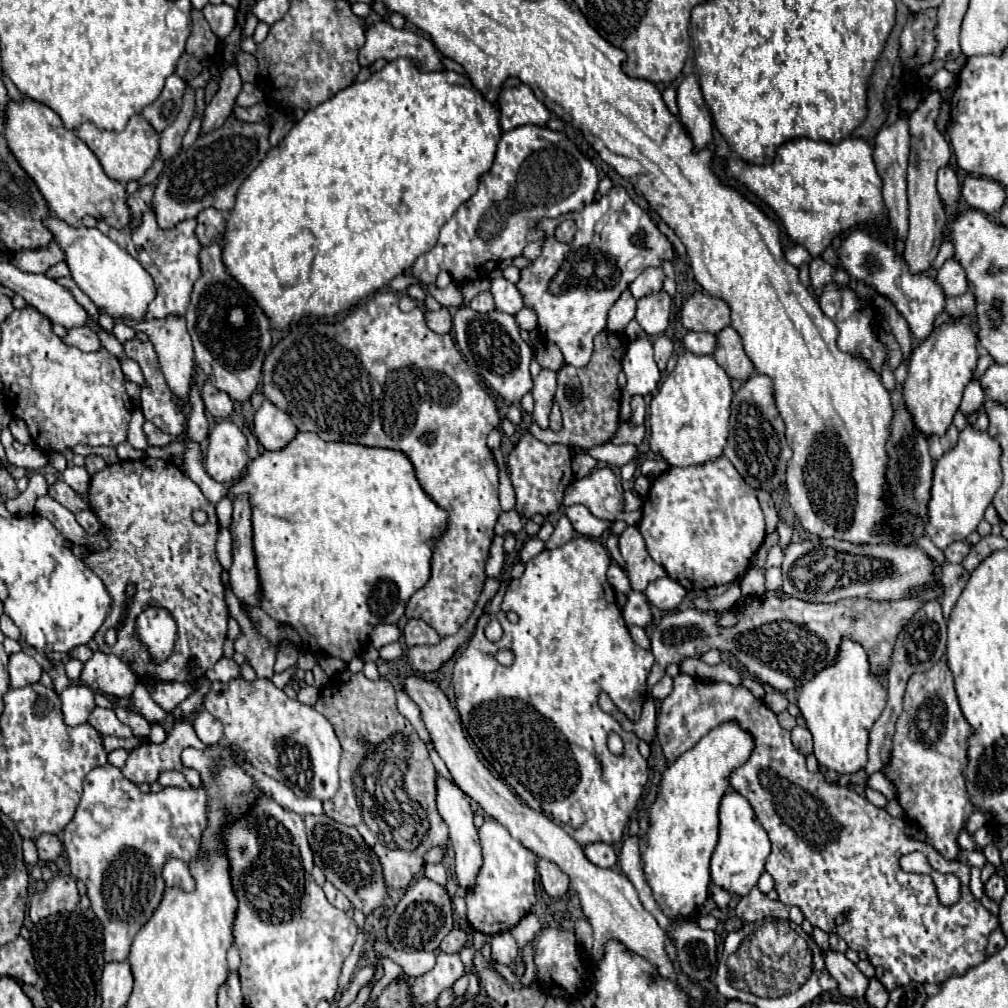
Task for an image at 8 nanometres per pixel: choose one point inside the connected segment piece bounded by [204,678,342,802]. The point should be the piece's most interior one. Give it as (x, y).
(291, 742)

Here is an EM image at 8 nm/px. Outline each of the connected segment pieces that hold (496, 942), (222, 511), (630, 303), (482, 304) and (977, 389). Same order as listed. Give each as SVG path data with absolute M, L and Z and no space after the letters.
M510 932L504 934L496 934L492 938L492 958L500 964L512 964L518 958L520 950L518 944L514 940L514 936Z
M222 498L216 504L216 514L218 514L218 522L222 528L230 528L232 524L232 502L228 498Z
M624 290L622 296L614 302L614 306L608 312L606 330L608 332L614 332L614 334L624 332L624 328L634 318L634 314L636 314L636 300L632 298L632 294L628 290Z
M482 292L482 294L478 294L476 298L472 298L468 306L470 306L472 310L476 310L476 312L492 312L492 310L494 310L492 294L490 294L490 292Z
M972 380L966 390L964 390L964 398L962 398L962 414L970 416L976 414L984 404L984 388L980 386L978 380Z

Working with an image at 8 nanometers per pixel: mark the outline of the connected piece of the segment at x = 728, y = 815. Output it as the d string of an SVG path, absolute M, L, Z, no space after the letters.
M728 790L720 800L720 838L712 854L712 882L732 894L746 896L764 872L768 854L770 840L762 824L756 820L752 806L748 804L748 800L744 800L744 796L734 790Z

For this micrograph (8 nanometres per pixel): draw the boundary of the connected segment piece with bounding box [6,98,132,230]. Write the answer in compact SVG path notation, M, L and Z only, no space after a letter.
M26 98L22 104L10 100L6 114L8 146L20 166L36 182L54 216L68 220L68 224L80 224L82 218L90 214L96 220L104 220L110 228L128 228L132 212L126 204L126 186L104 174L94 152L72 130L64 128L54 110Z

